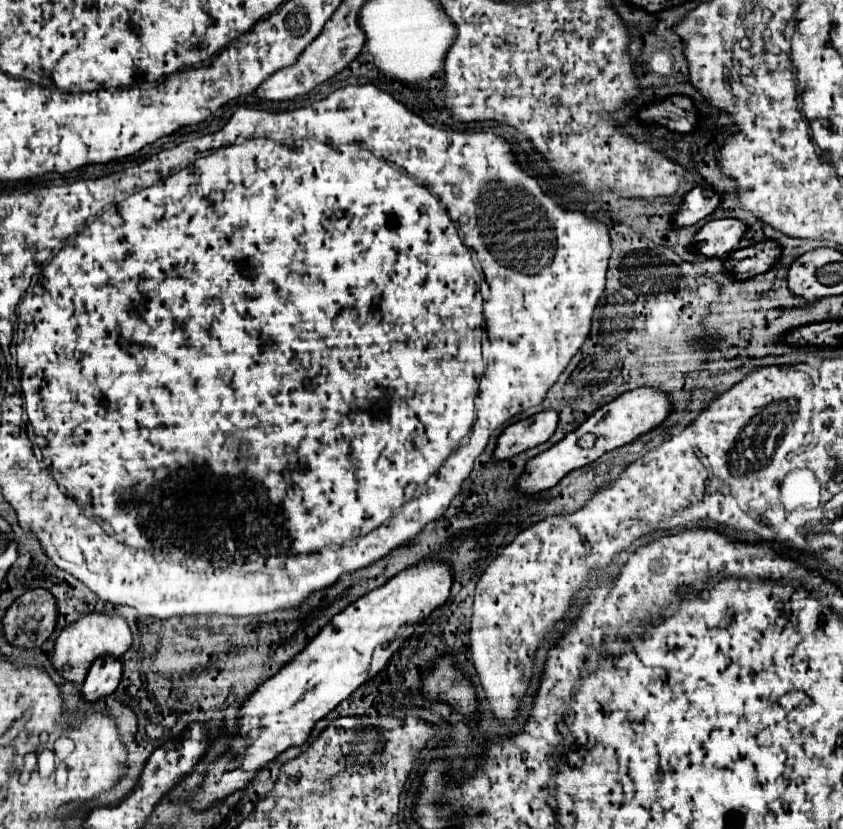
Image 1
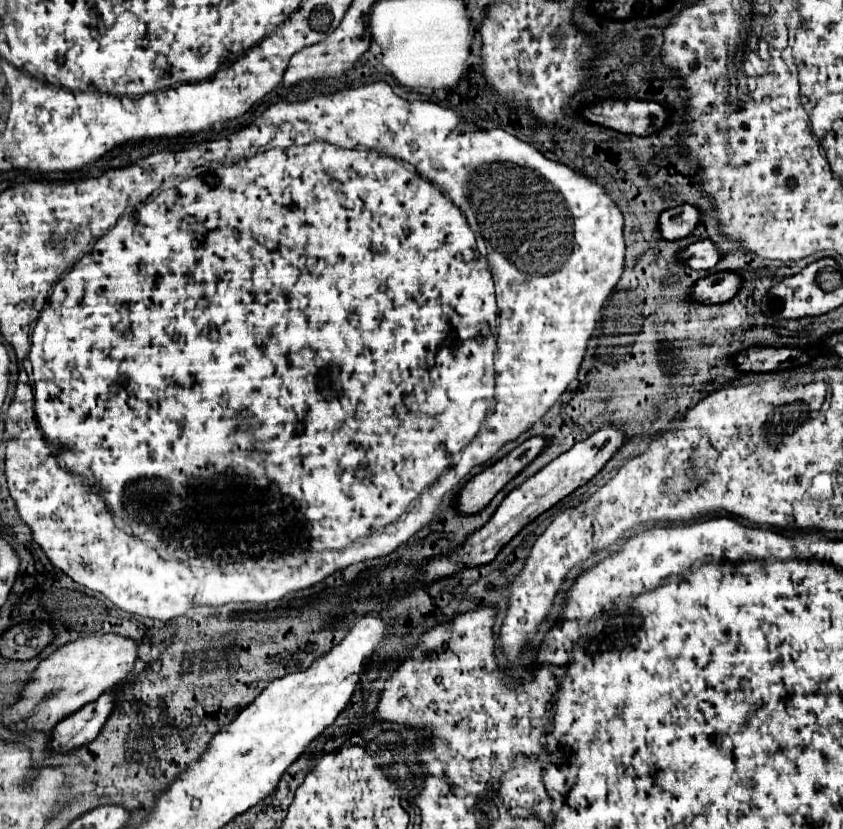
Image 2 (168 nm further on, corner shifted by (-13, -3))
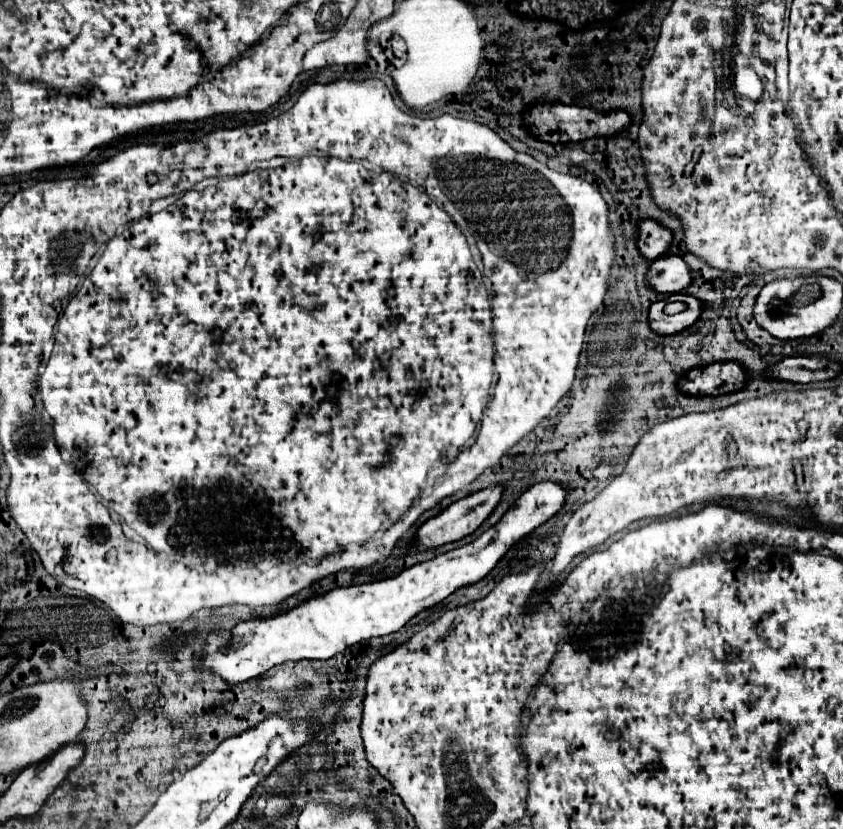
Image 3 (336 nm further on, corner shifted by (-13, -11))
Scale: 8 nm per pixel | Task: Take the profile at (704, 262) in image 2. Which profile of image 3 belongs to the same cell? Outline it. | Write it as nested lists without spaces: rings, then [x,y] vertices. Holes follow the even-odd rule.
[[[667,253],[651,261],[647,281],[649,287],[659,293],[679,293],[691,285],[693,273],[691,267],[679,255]]]

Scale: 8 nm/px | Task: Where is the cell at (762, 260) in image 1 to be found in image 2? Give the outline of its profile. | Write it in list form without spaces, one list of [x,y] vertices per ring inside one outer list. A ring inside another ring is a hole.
[[[729,271],[715,273],[695,283],[689,299],[695,303],[703,303],[703,305],[725,303],[739,291],[739,287],[741,287],[741,275],[735,275]]]

